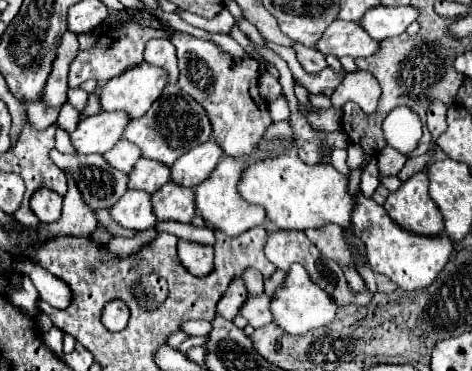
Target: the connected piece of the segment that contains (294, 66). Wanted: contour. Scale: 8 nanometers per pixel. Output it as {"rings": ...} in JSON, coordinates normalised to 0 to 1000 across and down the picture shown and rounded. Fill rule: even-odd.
{"rings":[[[561,108],[561,124],[585,140],[606,170],[625,216],[636,221],[657,251],[672,253],[691,240],[710,243],[722,216],[716,199],[693,178],[674,199],[655,199],[642,189],[636,170],[629,164],[627,143],[621,132],[600,127],[583,116]]]}

